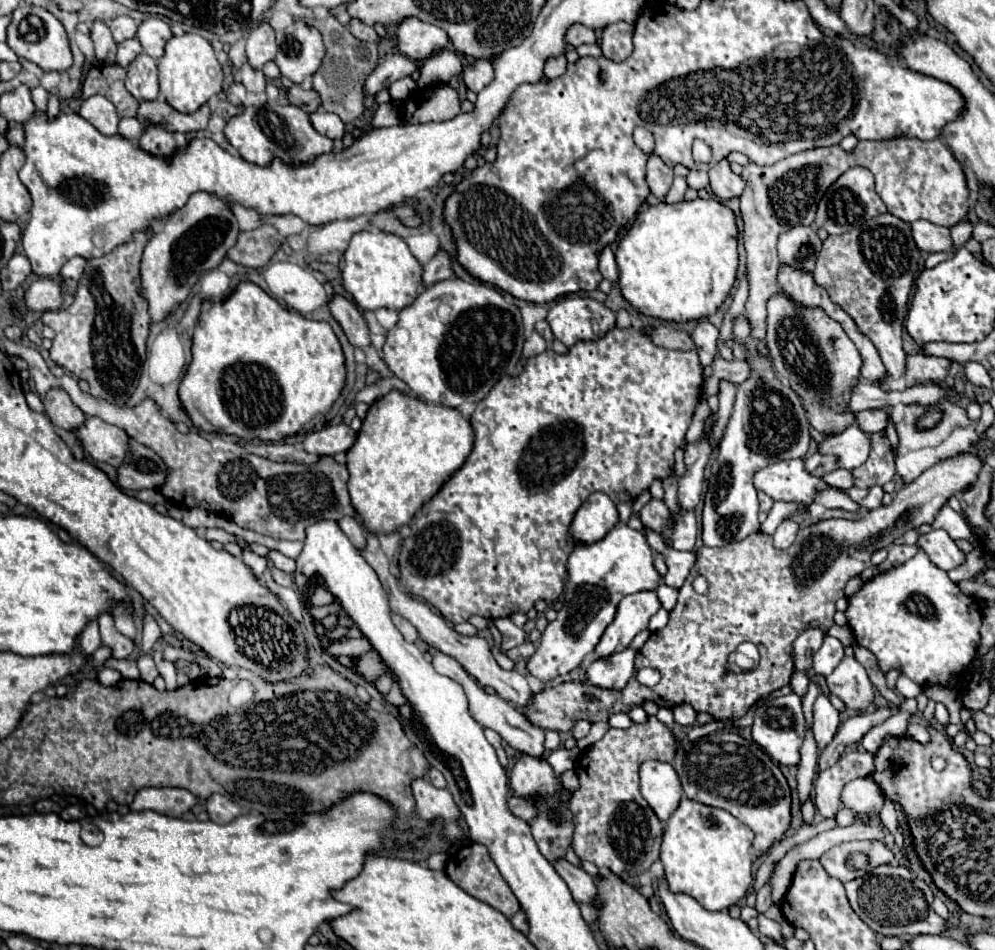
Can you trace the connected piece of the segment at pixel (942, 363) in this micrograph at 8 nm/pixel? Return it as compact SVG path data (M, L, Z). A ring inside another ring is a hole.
M917 353L917 355L911 355L907 359L907 373L905 375L897 380L888 377L884 382L880 383L880 387L883 391L890 391L903 390L909 385L925 383L925 381L941 383L943 377L947 375L949 365L951 363L947 359L943 359L943 357L931 357L931 355Z

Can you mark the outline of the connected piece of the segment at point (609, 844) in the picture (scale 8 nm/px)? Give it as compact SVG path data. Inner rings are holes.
M649 715L645 723L633 723L629 729L609 729L577 761L579 789L571 795L573 809L573 849L577 857L609 869L623 879L647 871L659 857L663 823L639 793L639 767L643 761L673 761L681 741L675 733Z

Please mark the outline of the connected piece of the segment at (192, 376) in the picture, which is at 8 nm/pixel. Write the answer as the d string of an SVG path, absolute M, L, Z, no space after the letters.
M241 281L223 303L213 303L209 311L199 315L193 335L193 359L179 385L179 397L197 429L237 435L245 441L281 441L299 431L313 431L337 401L345 377L345 355L329 323L305 319L283 307L259 285Z

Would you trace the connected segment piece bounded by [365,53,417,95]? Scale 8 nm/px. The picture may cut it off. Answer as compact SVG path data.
M387 55L377 63L373 73L365 79L365 95L375 95L383 87L389 87L393 81L403 79L415 71L415 63L411 63L405 55Z

